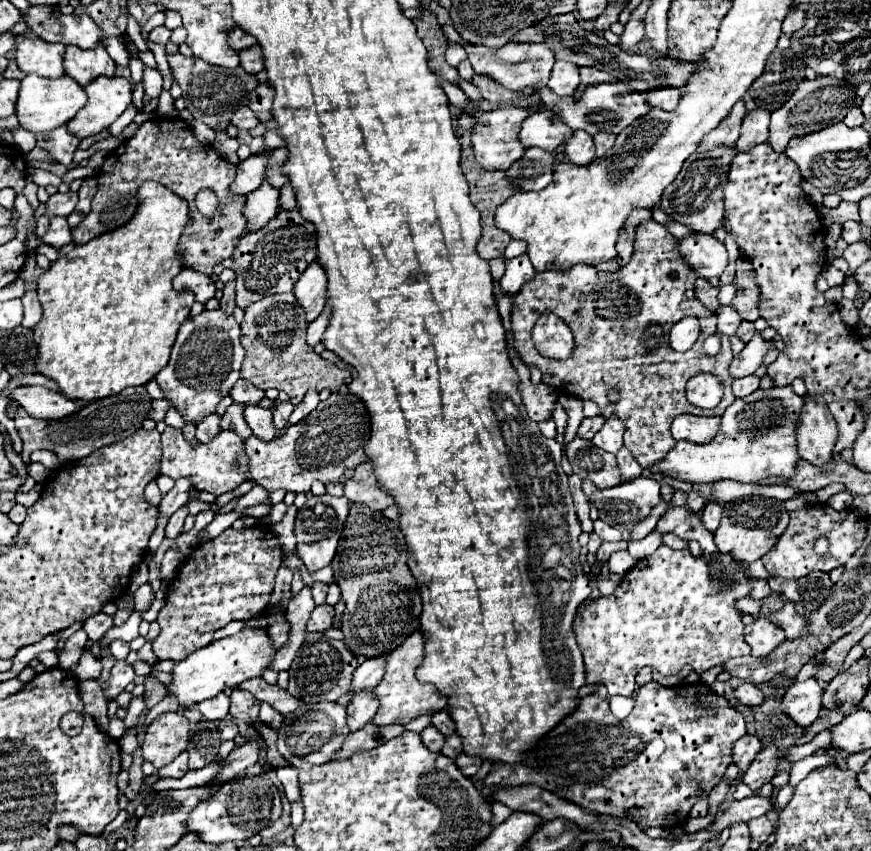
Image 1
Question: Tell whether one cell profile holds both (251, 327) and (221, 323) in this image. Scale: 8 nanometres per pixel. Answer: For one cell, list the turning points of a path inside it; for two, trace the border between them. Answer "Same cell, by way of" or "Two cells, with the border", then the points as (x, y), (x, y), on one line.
Two cells, with the border (240, 324), (241, 343), (245, 350), (245, 358), (240, 370), (240, 378)

